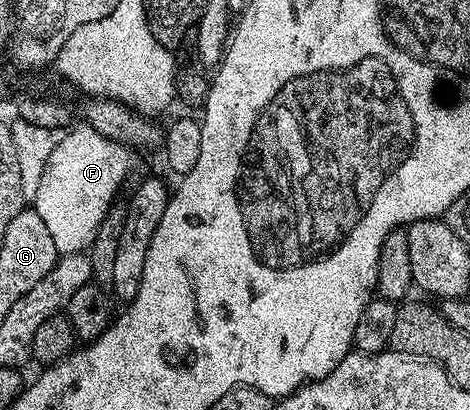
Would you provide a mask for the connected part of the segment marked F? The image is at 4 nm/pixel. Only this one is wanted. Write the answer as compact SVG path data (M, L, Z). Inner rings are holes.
M80 126L64 134L53 149L33 202L33 210L45 221L60 256L77 255L90 248L97 225L116 202L115 194L134 169L137 156L127 144L102 136L91 126Z

